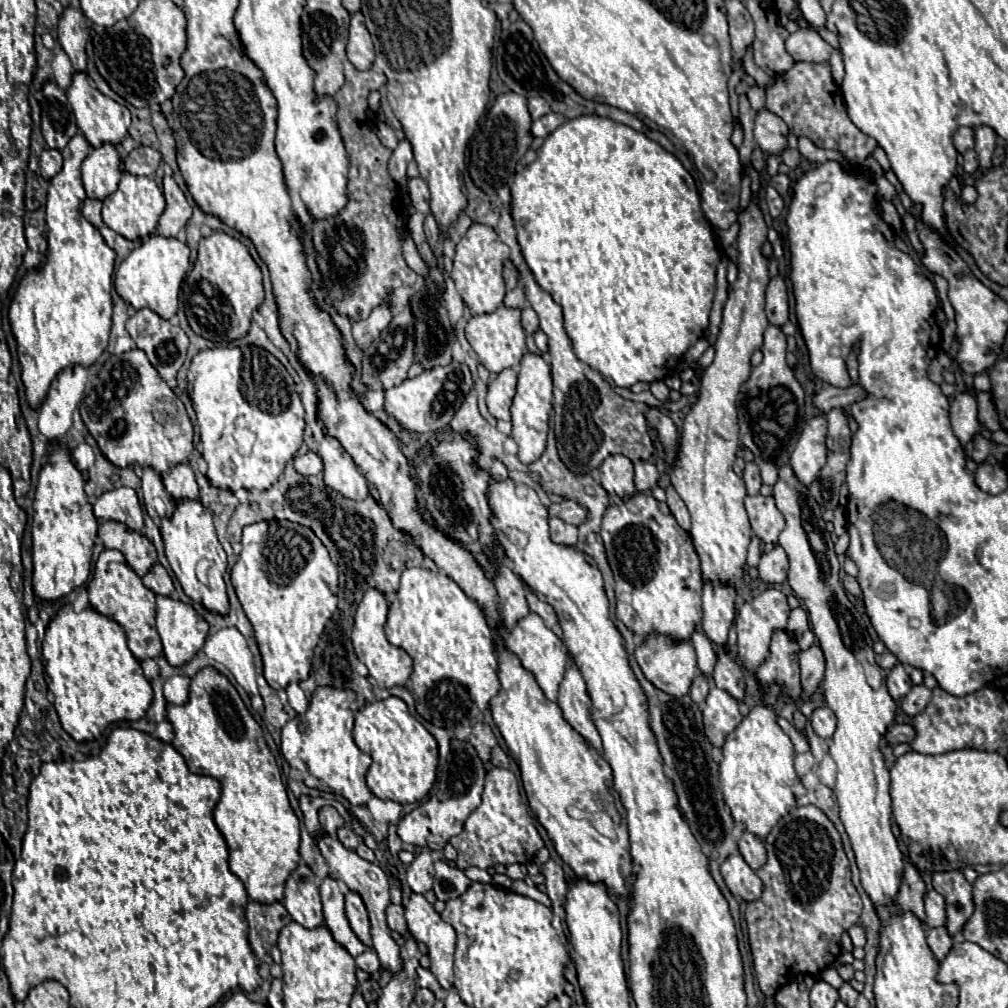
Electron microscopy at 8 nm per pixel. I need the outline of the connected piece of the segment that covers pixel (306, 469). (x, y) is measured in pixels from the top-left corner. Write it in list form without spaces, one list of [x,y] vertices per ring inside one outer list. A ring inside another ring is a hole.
[[[306,452],[304,456],[296,456],[296,458],[294,458],[294,468],[296,468],[296,472],[302,474],[302,476],[320,474],[320,472],[322,472],[322,460],[320,460],[318,454],[314,454],[314,452]]]

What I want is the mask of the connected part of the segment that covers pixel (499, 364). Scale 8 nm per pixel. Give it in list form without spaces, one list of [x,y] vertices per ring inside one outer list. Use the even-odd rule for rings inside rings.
[[[502,306],[502,308],[494,310],[494,312],[490,312],[490,314],[472,316],[468,326],[466,326],[466,340],[470,342],[470,346],[478,354],[480,364],[488,372],[500,374],[504,368],[518,370],[520,358],[522,358],[524,348],[526,348],[526,336],[524,336],[522,324],[520,324],[520,310]]]

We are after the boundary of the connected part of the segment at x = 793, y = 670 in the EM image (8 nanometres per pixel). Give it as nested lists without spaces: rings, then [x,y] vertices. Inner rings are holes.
[[[774,632],[770,656],[758,668],[756,678],[764,684],[780,684],[784,694],[798,700],[800,696],[800,670],[798,670],[798,644],[788,632]]]

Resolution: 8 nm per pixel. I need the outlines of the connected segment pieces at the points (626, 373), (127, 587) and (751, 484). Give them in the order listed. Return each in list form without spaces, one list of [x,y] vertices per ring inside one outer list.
[[[592,114],[578,116],[574,120],[564,122],[536,150],[536,160],[528,164],[522,172],[516,174],[514,184],[512,184],[512,218],[516,224],[516,232],[518,232],[518,244],[526,258],[528,268],[532,270],[536,282],[542,288],[546,288],[550,296],[554,298],[554,302],[560,304],[564,310],[564,328],[572,340],[576,356],[590,368],[602,372],[606,378],[612,378],[616,386],[630,388],[636,382],[662,380],[664,376],[674,372],[684,352],[704,336],[704,330],[708,326],[710,308],[712,308],[712,298],[716,292],[716,266],[720,262],[720,250],[716,246],[712,226],[706,220],[706,216],[702,214],[700,196],[698,196],[694,178],[690,176],[690,172],[682,166],[682,162],[676,156],[666,152],[658,142],[653,141],[646,134],[636,132],[634,128],[614,122],[610,118],[592,116]]]
[[[104,550],[94,566],[92,580],[88,582],[90,606],[102,616],[118,622],[128,638],[128,648],[138,660],[156,658],[162,654],[162,642],[156,632],[156,596],[142,584],[136,572],[128,566],[124,556],[118,550]]]
[[[746,462],[746,468],[744,468],[744,484],[746,484],[748,494],[758,494],[760,486],[762,486],[760,472],[758,472],[758,468],[756,468],[754,462]]]

